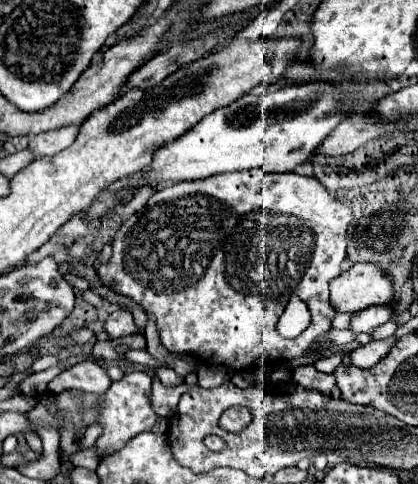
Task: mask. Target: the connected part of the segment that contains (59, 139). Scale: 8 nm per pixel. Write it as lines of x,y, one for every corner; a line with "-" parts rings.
68,125
68,127
44,131
44,133
38,133
28,143
28,149
32,151
34,159
56,155
58,151
62,151
64,147
68,147
76,139
76,133
78,133
78,125

